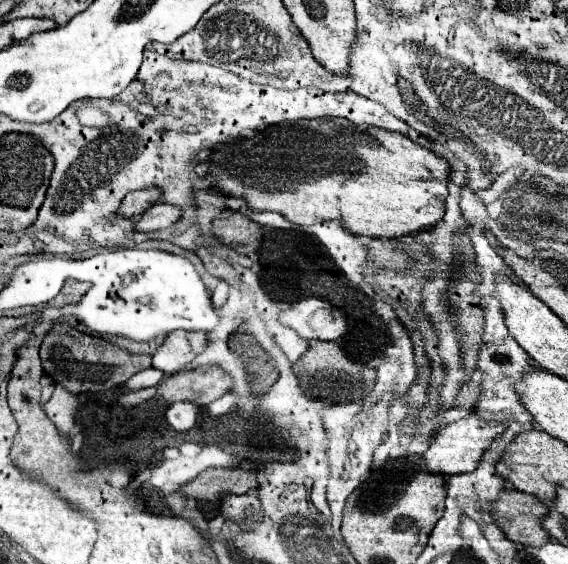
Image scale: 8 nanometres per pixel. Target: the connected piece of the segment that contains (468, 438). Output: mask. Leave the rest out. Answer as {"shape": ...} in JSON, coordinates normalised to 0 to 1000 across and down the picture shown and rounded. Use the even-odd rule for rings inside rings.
{"shape":[[[827,732],[824,739],[792,750],[789,757],[775,761],[768,775],[761,775],[761,785],[754,800],[743,807],[743,821],[757,839],[778,839],[778,842],[803,842],[803,839],[827,839],[845,821],[852,800],[863,793],[863,785],[887,768],[884,750],[856,746],[849,739],[838,739],[838,732]]]}

